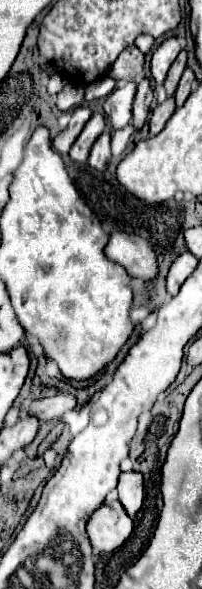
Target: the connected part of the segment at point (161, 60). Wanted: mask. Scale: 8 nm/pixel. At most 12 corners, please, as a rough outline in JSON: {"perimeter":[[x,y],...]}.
{"perimeter":[[177,38],[165,40],[153,54],[151,74],[161,86],[181,52]]}

